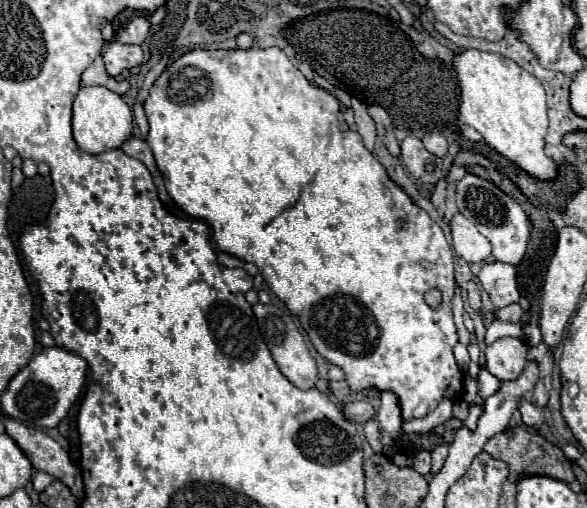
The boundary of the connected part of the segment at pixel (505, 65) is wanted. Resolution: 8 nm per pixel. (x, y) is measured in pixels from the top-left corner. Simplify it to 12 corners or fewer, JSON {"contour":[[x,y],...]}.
{"contour":[[454,57],[460,121],[550,181],[546,93],[512,59]]}

